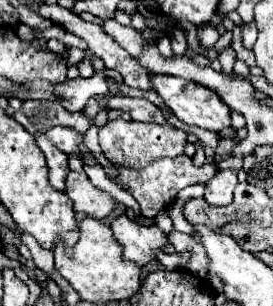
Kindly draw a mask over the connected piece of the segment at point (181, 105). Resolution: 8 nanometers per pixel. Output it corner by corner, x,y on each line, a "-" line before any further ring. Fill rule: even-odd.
154,75
152,77
152,89
164,99
164,105
186,125
204,127
210,131
220,131
224,127
230,127
230,109
222,103
220,97
216,97
214,91
204,89
202,85
178,77
166,77
166,75

